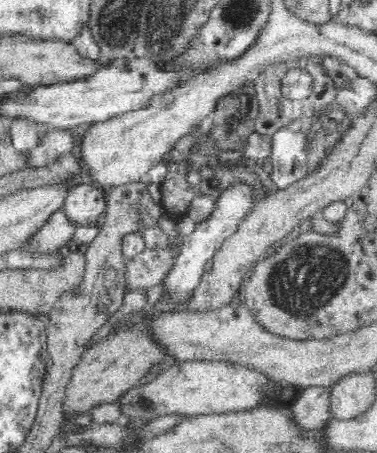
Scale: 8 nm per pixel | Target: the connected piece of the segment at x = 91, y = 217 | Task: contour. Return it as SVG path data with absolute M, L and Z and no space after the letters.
M91 182L73 185L63 200L64 211L76 227L99 224L106 212L106 192Z

